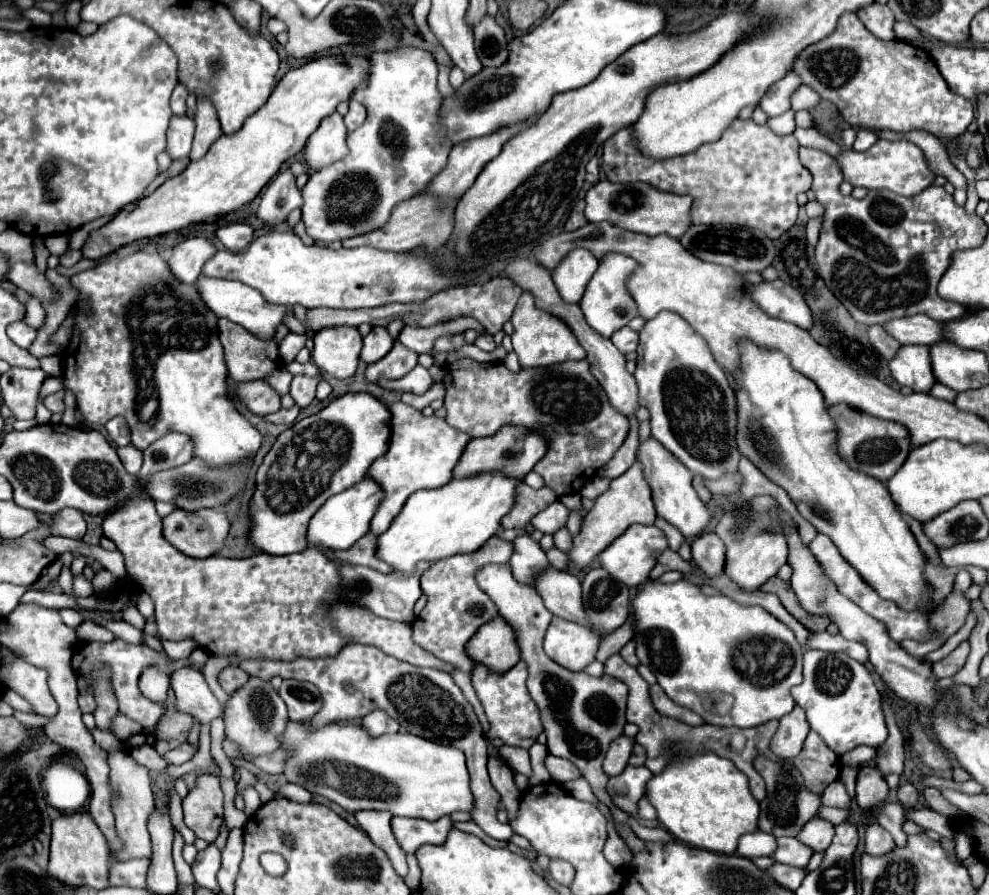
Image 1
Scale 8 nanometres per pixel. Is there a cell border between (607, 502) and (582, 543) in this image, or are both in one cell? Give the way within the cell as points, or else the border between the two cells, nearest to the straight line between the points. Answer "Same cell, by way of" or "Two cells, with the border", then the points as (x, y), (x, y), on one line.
Same cell, by way of (599, 524)

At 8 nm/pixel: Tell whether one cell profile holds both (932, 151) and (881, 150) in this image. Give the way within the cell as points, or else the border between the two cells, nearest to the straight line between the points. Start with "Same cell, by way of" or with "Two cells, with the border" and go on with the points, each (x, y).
Two cells, with the border (878, 137), (892, 141), (911, 141), (914, 145), (917, 145), (924, 152), (928, 167), (935, 173), (935, 176)

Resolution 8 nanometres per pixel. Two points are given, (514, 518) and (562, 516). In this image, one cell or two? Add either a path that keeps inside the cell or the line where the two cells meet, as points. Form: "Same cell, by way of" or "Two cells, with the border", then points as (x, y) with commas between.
Two cells, with the border (530, 524), (532, 517), (535, 517), (538, 513), (540, 513), (540, 511), (543, 511), (546, 507), (548, 507), (548, 505), (551, 505), (556, 499)

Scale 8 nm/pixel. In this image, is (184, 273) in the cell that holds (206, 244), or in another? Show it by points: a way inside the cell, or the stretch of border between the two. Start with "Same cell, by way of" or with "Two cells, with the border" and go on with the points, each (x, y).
Same cell, by way of (184, 269)

